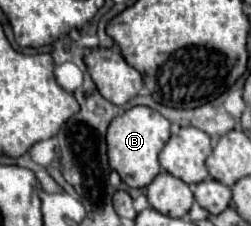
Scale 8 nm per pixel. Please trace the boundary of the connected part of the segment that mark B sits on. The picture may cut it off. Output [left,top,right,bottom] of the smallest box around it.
[106,107,170,187]

